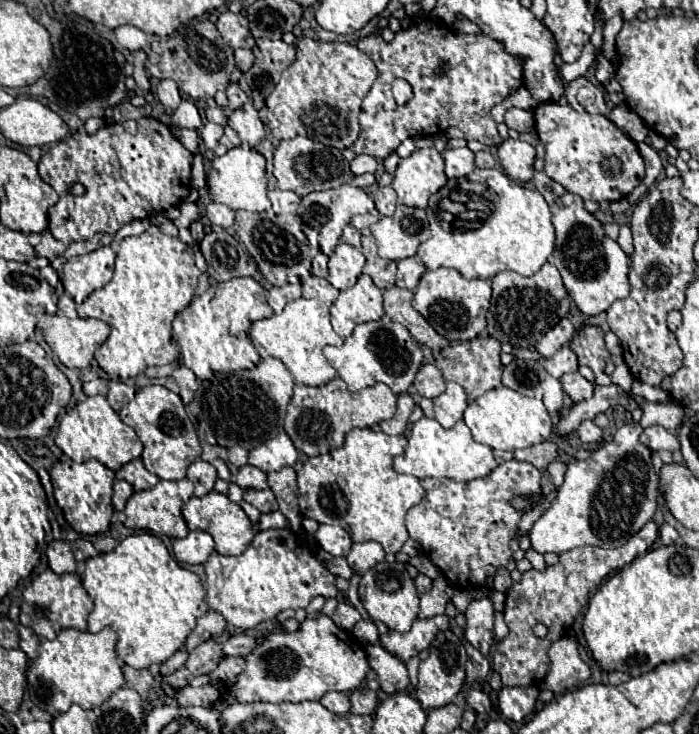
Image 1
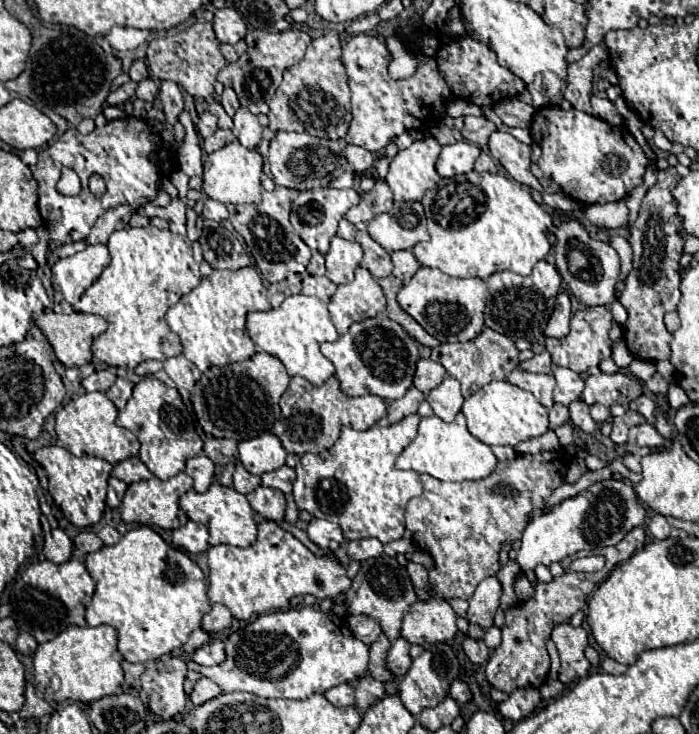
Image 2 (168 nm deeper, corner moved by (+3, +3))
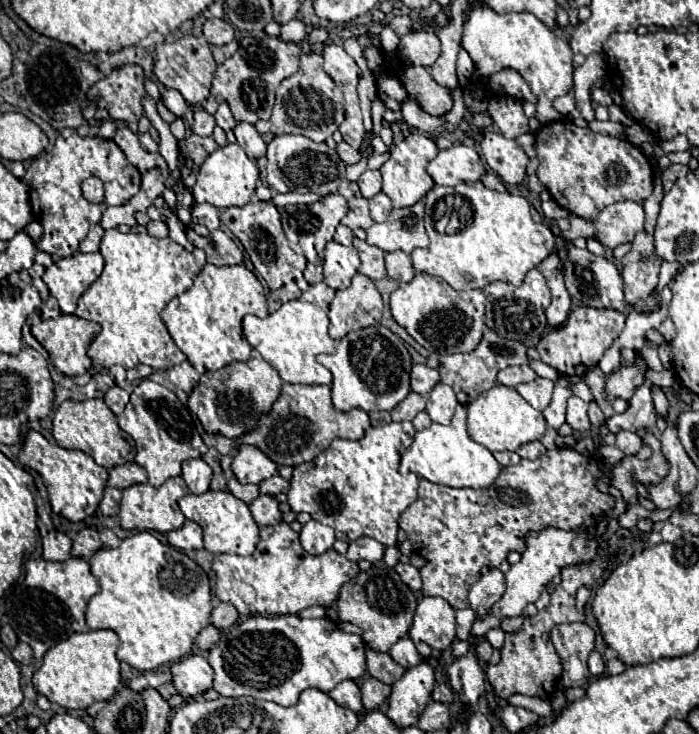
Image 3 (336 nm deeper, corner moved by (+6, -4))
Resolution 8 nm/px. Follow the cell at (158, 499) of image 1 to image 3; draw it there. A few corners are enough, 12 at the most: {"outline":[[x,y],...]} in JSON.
{"outline":[[182,478],[134,484],[120,500],[124,530],[172,532],[186,518]]}

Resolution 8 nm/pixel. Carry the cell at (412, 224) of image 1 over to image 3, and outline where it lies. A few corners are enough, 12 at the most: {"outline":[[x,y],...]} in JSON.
{"outline":[[424,202],[394,208],[372,224],[366,242],[384,252],[412,252],[430,242]]}

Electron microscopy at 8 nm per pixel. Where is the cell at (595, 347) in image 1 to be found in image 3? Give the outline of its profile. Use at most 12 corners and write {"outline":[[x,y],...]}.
{"outline":[[578,306],[544,334],[540,360],[566,376],[596,368],[626,314]]}

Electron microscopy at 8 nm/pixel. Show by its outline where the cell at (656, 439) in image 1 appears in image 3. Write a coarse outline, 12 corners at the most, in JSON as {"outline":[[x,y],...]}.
{"outline":[[618,432],[616,446],[624,454],[638,454],[642,438],[636,432]]}

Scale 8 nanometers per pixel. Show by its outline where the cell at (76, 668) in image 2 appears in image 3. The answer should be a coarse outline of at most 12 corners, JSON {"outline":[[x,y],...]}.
{"outline":[[112,630],[72,634],[44,654],[32,686],[84,710],[120,686]]}

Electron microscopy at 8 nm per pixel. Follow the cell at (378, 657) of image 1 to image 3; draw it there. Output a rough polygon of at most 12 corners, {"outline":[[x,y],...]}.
{"outline":[[408,636],[392,646],[390,656],[402,668],[422,662]]}

